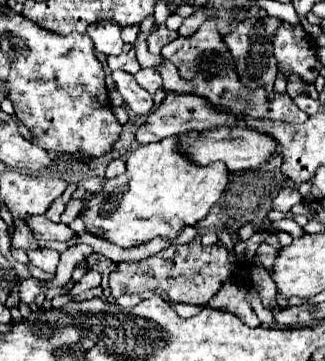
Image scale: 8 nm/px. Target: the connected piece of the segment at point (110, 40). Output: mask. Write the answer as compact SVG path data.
M99 18L89 30L87 36L95 42L95 50L105 54L105 56L115 56L121 54L123 40L121 40L121 24L109 20L109 18Z

